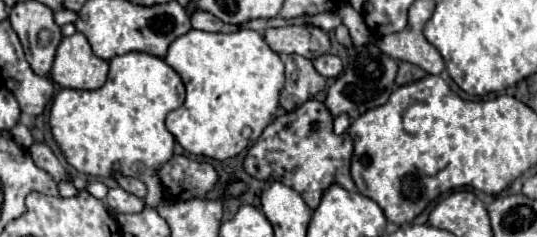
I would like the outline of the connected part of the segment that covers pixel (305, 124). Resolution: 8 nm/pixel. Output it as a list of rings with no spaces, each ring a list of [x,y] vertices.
[[[319,100],[305,102],[299,110],[275,118],[257,142],[249,148],[243,166],[245,172],[257,180],[279,180],[285,186],[297,190],[305,204],[315,210],[321,202],[323,192],[337,184],[349,192],[355,190],[355,184],[349,174],[349,162],[353,154],[353,140],[345,132],[341,136],[333,134],[333,118],[327,114],[327,108]]]

